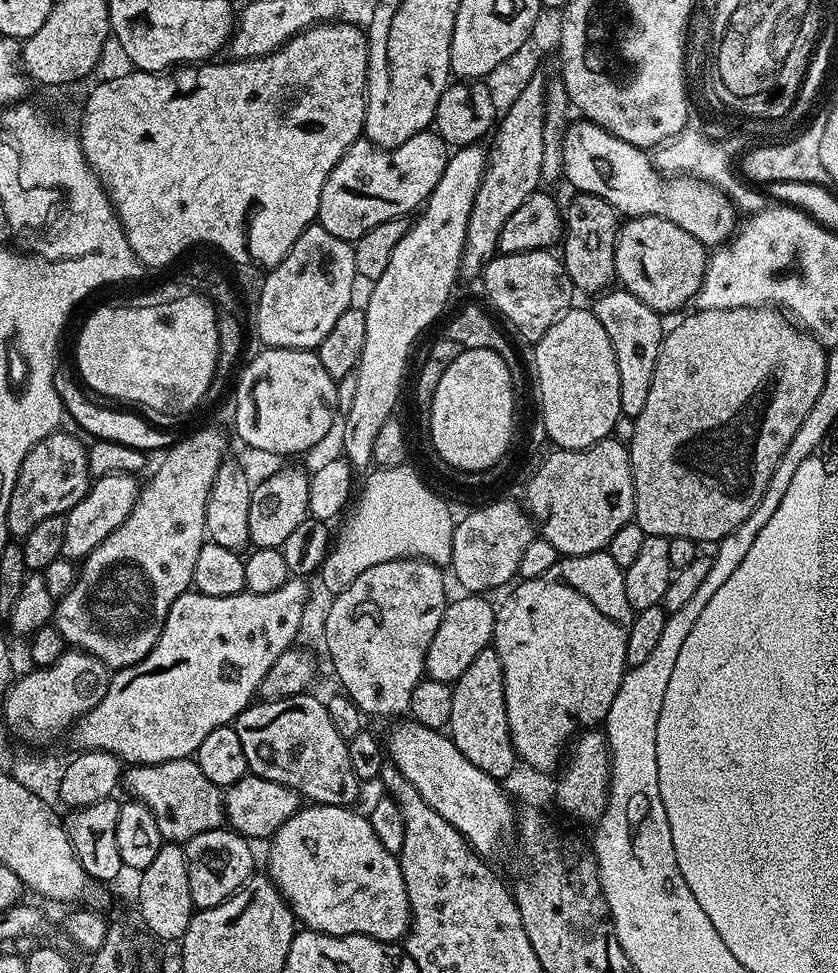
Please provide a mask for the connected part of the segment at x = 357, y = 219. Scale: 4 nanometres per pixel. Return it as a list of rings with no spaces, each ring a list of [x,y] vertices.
[[[432,130],[414,134],[397,148],[379,148],[367,138],[356,140],[330,170],[326,186],[322,186],[316,220],[334,238],[354,242],[374,226],[382,226],[382,222],[407,217],[407,212],[415,213],[438,186],[449,155],[449,145]]]

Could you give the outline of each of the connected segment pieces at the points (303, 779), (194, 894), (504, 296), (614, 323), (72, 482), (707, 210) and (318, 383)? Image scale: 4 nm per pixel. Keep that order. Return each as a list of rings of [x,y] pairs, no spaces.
[[[312,695],[291,696],[278,702],[260,700],[249,704],[243,712],[237,714],[234,727],[238,739],[242,742],[242,751],[246,754],[249,773],[270,778],[270,782],[282,782],[282,786],[294,790],[312,804],[355,805],[362,784],[356,779],[350,766],[348,741],[342,738],[342,734],[338,734],[338,730],[334,730],[334,722],[330,722],[327,703]]]
[[[224,826],[206,830],[183,845],[186,870],[190,878],[190,898],[197,909],[218,906],[247,885],[254,875],[251,847],[253,845],[240,833]]]
[[[539,248],[538,250],[530,250],[529,252],[506,252],[497,254],[485,266],[482,273],[484,292],[488,295],[489,300],[487,303],[497,313],[500,311],[512,323],[513,330],[522,339],[529,340],[529,345],[532,346],[535,346],[544,337],[546,330],[550,330],[550,326],[554,326],[554,322],[558,322],[558,318],[562,318],[574,304],[574,300],[572,300],[572,292],[574,293],[572,279],[564,268],[563,259],[557,253],[555,256],[554,253],[555,251]]]
[[[623,286],[605,290],[595,297],[590,304],[590,311],[596,315],[598,322],[606,330],[610,342],[614,346],[614,354],[618,362],[618,378],[620,379],[620,411],[623,415],[637,417],[646,406],[646,398],[650,395],[650,386],[654,382],[656,363],[660,357],[660,348],[664,344],[666,327],[661,313],[654,311],[642,298],[630,294]]]
[[[65,430],[51,432],[38,446],[26,454],[10,494],[10,506],[6,514],[8,534],[12,538],[22,538],[42,522],[42,518],[64,516],[71,508],[78,506],[92,487],[94,480],[88,470],[88,450],[85,441],[71,436]]]
[[[583,118],[569,123],[564,130],[564,174],[563,179],[569,180],[580,194],[594,194],[610,206],[614,206],[621,217],[657,216],[674,222],[674,226],[682,226],[686,234],[694,234],[698,242],[706,246],[719,246],[729,243],[733,239],[738,228],[736,216],[738,209],[732,203],[728,193],[720,191],[714,184],[706,180],[698,180],[695,176],[683,174],[662,174],[661,169],[655,163],[648,161],[649,156],[645,149],[630,146],[630,142],[622,142],[614,134],[610,134],[605,128],[600,128],[592,121]]]
[[[267,346],[259,349],[261,352],[249,362],[243,365],[242,371],[239,373],[238,379],[234,384],[234,392],[236,388],[236,432],[240,435],[240,440],[244,444],[249,444],[252,448],[257,448],[260,452],[269,452],[272,456],[292,456],[295,452],[304,452],[307,448],[315,446],[319,440],[324,440],[328,436],[328,431],[332,428],[332,423],[337,423],[338,409],[336,400],[337,381],[330,378],[330,374],[326,374],[326,366],[322,366],[319,355],[315,351],[306,348],[270,348]]]

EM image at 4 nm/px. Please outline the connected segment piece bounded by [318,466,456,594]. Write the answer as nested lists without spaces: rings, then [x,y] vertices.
[[[409,466],[398,468],[377,467],[367,473],[368,481],[360,494],[360,501],[352,517],[344,524],[340,538],[324,559],[318,579],[328,594],[346,590],[362,570],[391,560],[429,560],[437,566],[452,562],[454,515],[448,504]]]

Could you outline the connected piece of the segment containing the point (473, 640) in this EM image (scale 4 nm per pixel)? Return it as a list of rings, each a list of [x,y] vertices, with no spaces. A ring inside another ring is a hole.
[[[464,594],[461,600],[453,599],[444,609],[444,617],[434,634],[434,642],[430,642],[430,650],[426,654],[424,671],[427,679],[452,684],[462,674],[466,674],[466,666],[482,654],[482,650],[492,643],[492,631],[496,625],[496,608],[480,594]]]

